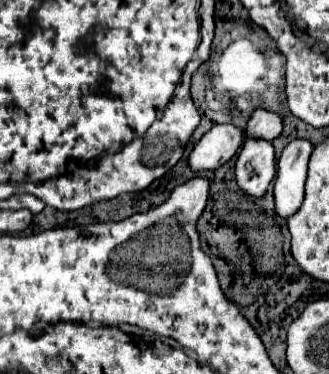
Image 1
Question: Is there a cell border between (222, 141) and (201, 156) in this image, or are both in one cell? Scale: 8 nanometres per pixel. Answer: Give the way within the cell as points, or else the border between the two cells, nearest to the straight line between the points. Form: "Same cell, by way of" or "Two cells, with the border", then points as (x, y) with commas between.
Same cell, by way of (209, 146)

